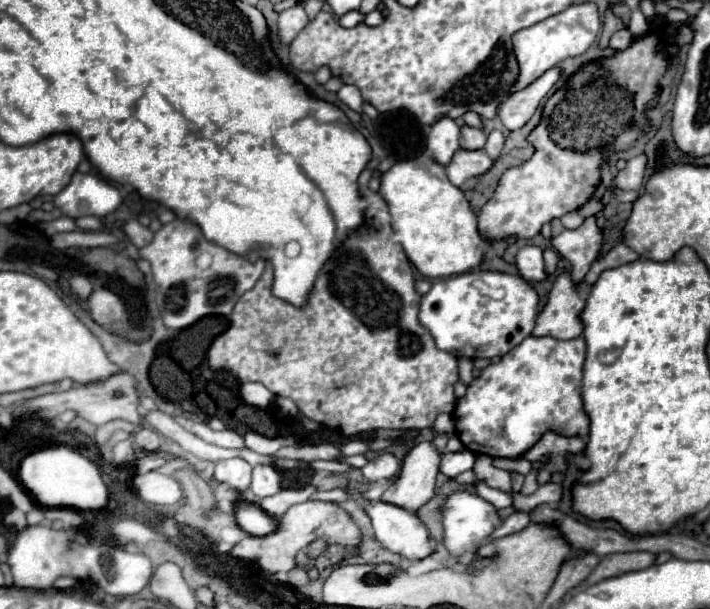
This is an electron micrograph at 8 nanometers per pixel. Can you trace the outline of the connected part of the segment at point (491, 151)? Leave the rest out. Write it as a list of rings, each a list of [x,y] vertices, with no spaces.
[[[489,132],[489,136],[487,136],[487,144],[485,144],[485,152],[493,158],[493,160],[497,160],[499,158],[499,154],[501,154],[501,150],[503,150],[503,134],[501,132]]]

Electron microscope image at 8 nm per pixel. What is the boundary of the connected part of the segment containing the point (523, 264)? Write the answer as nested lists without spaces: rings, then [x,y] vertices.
[[[523,246],[515,256],[515,264],[527,282],[541,282],[547,276],[543,270],[543,250],[537,246]]]

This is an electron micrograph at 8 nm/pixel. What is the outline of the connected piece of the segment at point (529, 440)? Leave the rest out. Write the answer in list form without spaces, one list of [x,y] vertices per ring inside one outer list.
[[[549,336],[525,338],[519,346],[507,352],[497,364],[489,364],[481,370],[477,378],[467,386],[463,398],[457,398],[453,420],[455,430],[463,446],[471,452],[501,456],[501,458],[521,458],[529,448],[533,448],[545,432],[565,428],[569,436],[585,438],[589,434],[589,416],[583,410],[581,398],[581,370],[585,362],[585,340],[555,340]]]

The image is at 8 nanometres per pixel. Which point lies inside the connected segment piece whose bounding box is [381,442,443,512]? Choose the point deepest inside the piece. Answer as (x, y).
(415, 484)

